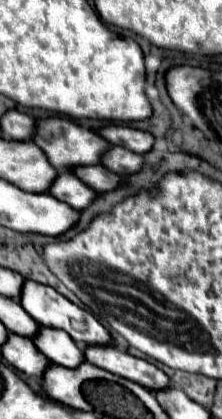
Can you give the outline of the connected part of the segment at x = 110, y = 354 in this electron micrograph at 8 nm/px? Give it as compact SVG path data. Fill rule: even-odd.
M87 347L85 357L91 365L97 365L97 367L101 367L113 375L125 377L129 381L135 381L149 391L163 391L171 385L169 377L161 369L157 369L155 365L151 365L143 359L127 355L127 353L119 351L117 347L109 347L109 349Z

